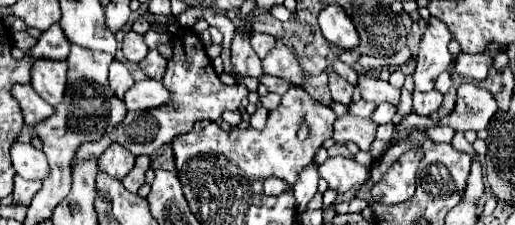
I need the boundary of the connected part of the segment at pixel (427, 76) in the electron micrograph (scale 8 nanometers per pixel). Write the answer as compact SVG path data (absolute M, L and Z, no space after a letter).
M436 17L428 19L426 33L420 41L416 71L414 71L414 87L418 91L434 89L434 81L442 71L448 71L452 65L452 55L448 51L448 43L452 41L452 33L444 21Z

